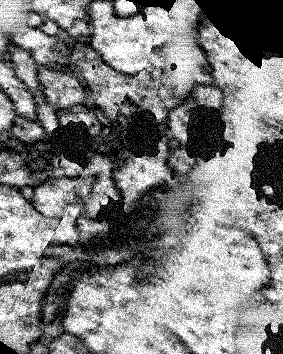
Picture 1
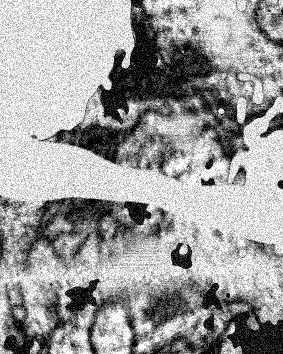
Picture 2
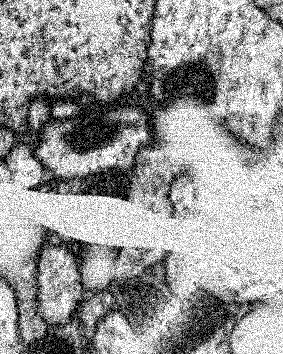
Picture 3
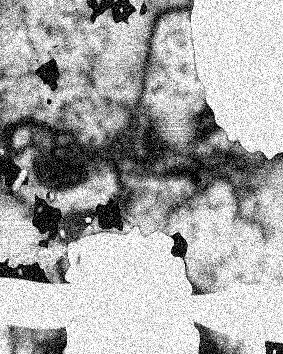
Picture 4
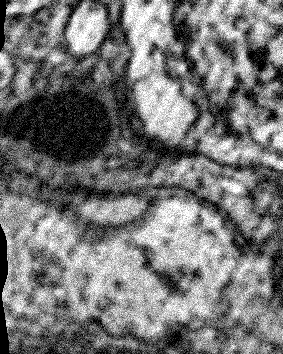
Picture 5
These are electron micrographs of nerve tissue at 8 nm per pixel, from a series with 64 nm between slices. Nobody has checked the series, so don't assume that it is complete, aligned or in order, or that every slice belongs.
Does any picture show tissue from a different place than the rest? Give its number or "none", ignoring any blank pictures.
5

